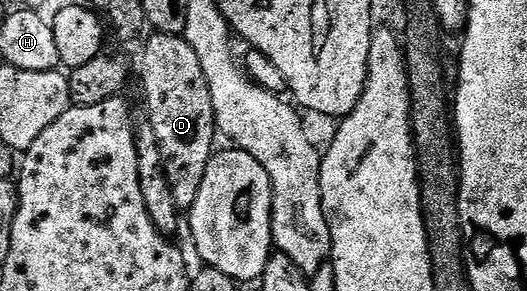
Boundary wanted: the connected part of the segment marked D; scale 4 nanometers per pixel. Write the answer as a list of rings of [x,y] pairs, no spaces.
[[[152,32],[142,45],[143,54],[139,57],[139,69],[137,65],[137,81],[139,77],[143,84],[143,101],[147,104],[145,120],[157,135],[157,147],[161,147],[161,163],[165,163],[165,179],[169,179],[169,187],[173,191],[173,203],[177,203],[180,211],[190,211],[193,203],[197,203],[201,179],[205,179],[205,171],[217,149],[213,95],[209,95],[209,83],[205,83],[205,71],[201,71],[201,62],[197,60],[193,47],[189,47],[189,43],[181,35]]]

